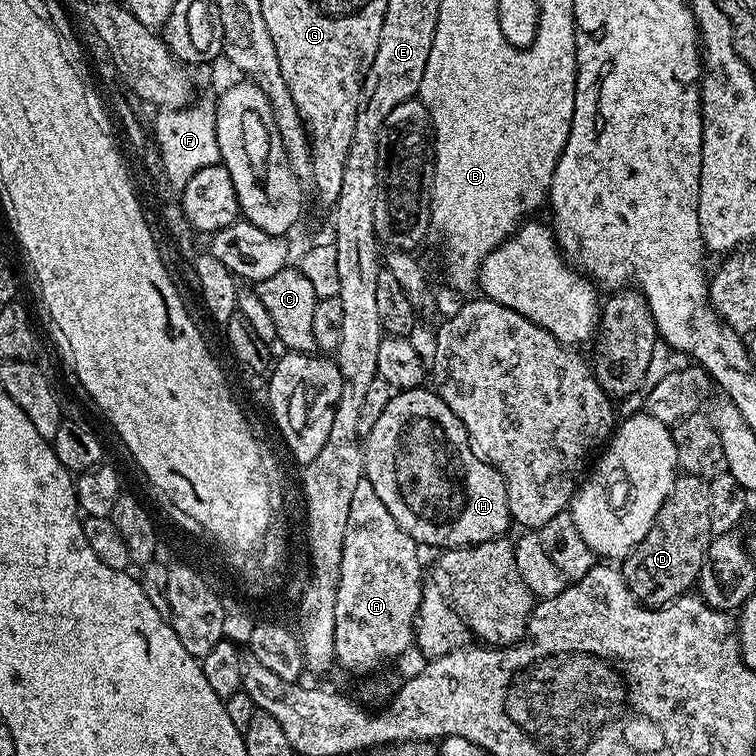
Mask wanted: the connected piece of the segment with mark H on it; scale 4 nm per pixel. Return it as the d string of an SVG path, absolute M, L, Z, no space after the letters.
M431 387L405 388L393 394L390 402L386 402L386 410L382 410L378 422L374 422L374 430L370 430L363 437L362 447L364 450L364 475L370 482L370 486L374 486L374 494L378 494L378 498L382 498L382 506L386 506L386 510L390 510L390 514L394 514L394 522L398 522L398 526L402 526L402 530L406 530L406 534L410 534L410 538L415 540L417 545L433 544L436 550L468 548L472 544L501 539L507 533L504 531L507 530L508 524L513 523L503 474L478 455L476 449L472 447L463 422L456 417L454 410L450 410L450 406L446 406L446 402L442 402L442 398Z

